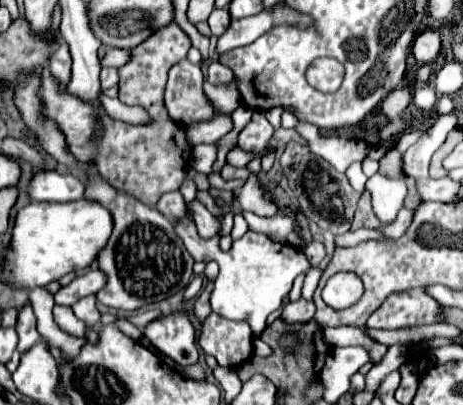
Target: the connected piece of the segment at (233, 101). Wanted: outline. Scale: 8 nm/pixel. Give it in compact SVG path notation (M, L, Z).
M235 81L231 85L225 85L225 87L219 87L219 89L213 89L211 83L203 83L203 93L207 97L209 103L215 103L219 105L219 112L216 112L214 118L225 113L233 113L239 105L241 105L241 99L239 99L239 91L235 87Z

